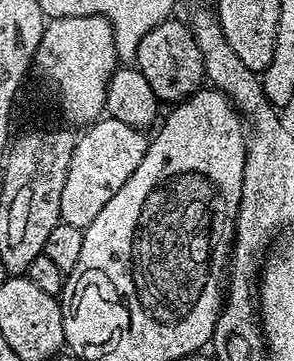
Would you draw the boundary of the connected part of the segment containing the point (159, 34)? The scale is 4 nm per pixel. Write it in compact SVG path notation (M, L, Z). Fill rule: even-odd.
M172 16L167 21L152 28L137 48L134 65L149 80L149 85L160 103L178 104L185 98L190 98L205 82L203 57L197 48L197 40L186 21L178 22L178 17Z

